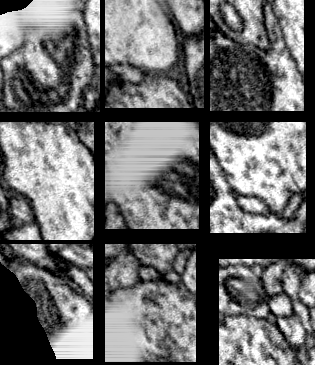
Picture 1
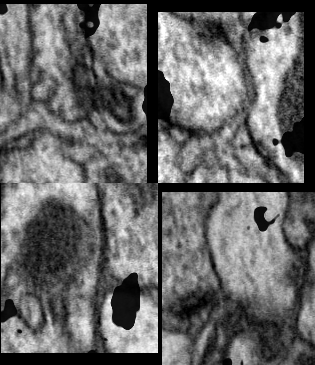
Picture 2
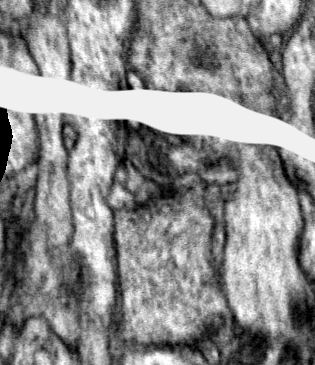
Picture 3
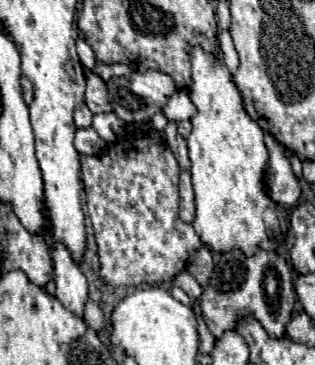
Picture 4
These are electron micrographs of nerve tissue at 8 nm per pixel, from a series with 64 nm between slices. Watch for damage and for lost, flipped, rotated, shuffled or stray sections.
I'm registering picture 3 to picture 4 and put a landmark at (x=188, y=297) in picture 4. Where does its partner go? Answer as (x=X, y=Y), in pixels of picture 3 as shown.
(x=208, y=362)

